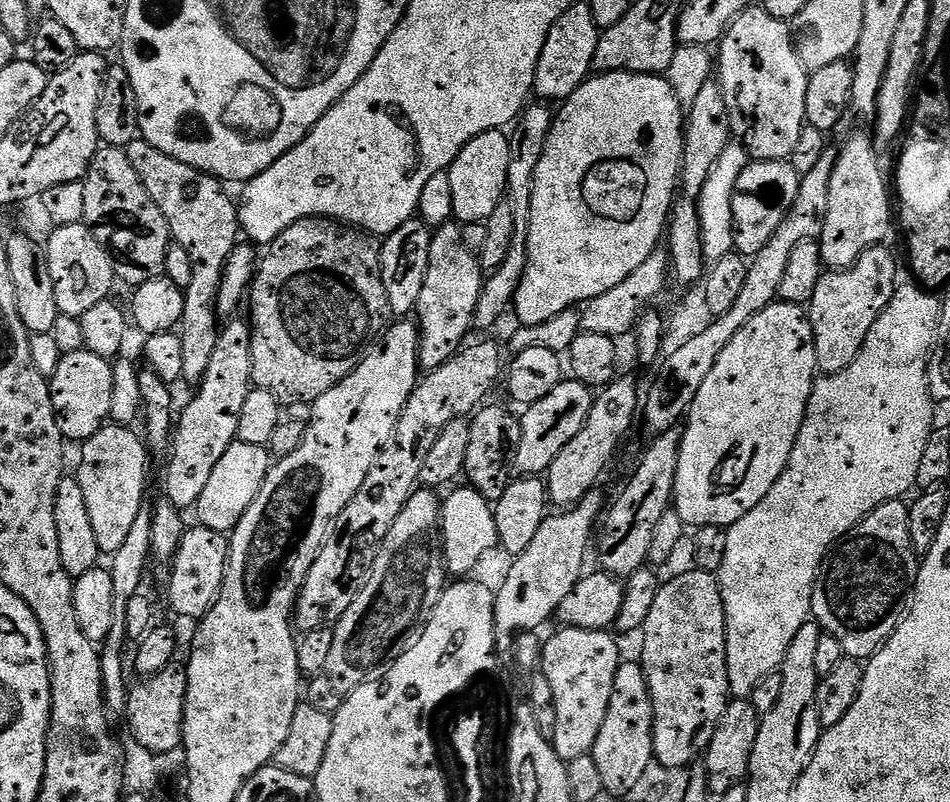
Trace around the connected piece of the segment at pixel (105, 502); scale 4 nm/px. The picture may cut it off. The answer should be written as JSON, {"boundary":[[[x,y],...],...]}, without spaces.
{"boundary":[[[109,423],[89,440],[83,441],[80,469],[74,472],[86,498],[86,510],[94,525],[101,553],[111,554],[126,543],[138,510],[146,503],[144,491],[148,488],[148,456],[150,449],[140,436],[128,426]]]}

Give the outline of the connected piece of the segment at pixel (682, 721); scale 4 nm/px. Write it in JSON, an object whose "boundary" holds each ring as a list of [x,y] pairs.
{"boundary":[[[701,568],[691,571],[661,583],[642,629],[644,645],[638,656],[654,702],[654,760],[664,768],[687,769],[705,755],[730,701],[720,581]]]}

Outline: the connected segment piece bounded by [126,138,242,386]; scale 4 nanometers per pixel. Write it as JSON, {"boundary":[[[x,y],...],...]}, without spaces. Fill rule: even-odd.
{"boundary":[[[143,138],[130,142],[126,149],[130,158],[130,166],[138,170],[138,178],[146,186],[150,198],[162,210],[166,222],[172,231],[172,238],[175,243],[181,244],[190,254],[190,262],[194,266],[194,279],[190,286],[184,289],[184,309],[180,319],[178,335],[182,342],[182,380],[183,383],[199,385],[206,374],[206,368],[210,366],[210,358],[214,355],[214,346],[220,337],[221,325],[218,321],[218,290],[222,286],[224,271],[228,265],[230,254],[236,249],[238,237],[241,235],[240,218],[238,215],[238,204],[235,199],[228,197],[228,192],[223,183],[215,176],[206,174],[194,166],[186,166],[186,162],[178,162],[178,158],[170,158],[170,154],[162,154],[158,146],[150,146]]]}

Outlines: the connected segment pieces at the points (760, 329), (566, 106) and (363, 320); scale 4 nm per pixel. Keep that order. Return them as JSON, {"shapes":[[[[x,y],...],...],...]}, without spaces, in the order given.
{"shapes":[[[[777,302],[766,306],[762,314],[754,314],[754,318],[750,318],[750,322],[746,322],[746,326],[742,326],[742,330],[734,334],[734,338],[730,338],[730,346],[726,346],[726,350],[718,354],[718,362],[714,362],[714,370],[710,370],[706,382],[702,382],[702,390],[698,390],[698,398],[694,398],[692,407],[688,410],[686,423],[683,425],[682,454],[678,458],[678,474],[672,491],[672,503],[685,526],[692,530],[706,526],[718,526],[727,530],[731,524],[738,522],[738,518],[746,518],[746,514],[750,514],[750,510],[754,510],[754,506],[758,506],[758,502],[762,502],[762,498],[770,494],[770,486],[774,486],[774,482],[782,478],[782,470],[786,470],[786,462],[790,462],[794,442],[798,442],[798,434],[802,430],[812,386],[817,379],[814,330],[808,321],[807,311],[801,305]]],[[[601,72],[599,74],[589,75],[582,86],[578,86],[578,90],[574,90],[574,94],[570,94],[567,100],[559,105],[558,111],[555,113],[552,121],[552,129],[546,138],[546,150],[542,150],[542,162],[538,162],[538,170],[534,170],[534,194],[530,202],[530,234],[528,235],[528,261],[526,262],[526,270],[522,274],[522,282],[516,291],[516,299],[514,301],[514,316],[520,319],[519,323],[523,327],[538,326],[542,322],[546,322],[550,318],[554,318],[558,314],[575,309],[577,306],[583,306],[589,300],[598,298],[602,294],[606,294],[610,290],[614,290],[614,286],[618,286],[622,282],[626,282],[626,278],[630,278],[630,274],[634,274],[634,270],[638,270],[638,266],[642,266],[646,262],[646,258],[650,258],[652,252],[657,251],[659,242],[665,235],[666,229],[670,223],[672,215],[672,202],[678,195],[678,185],[680,182],[680,168],[684,165],[684,134],[686,131],[686,112],[680,103],[680,99],[674,94],[674,90],[670,86],[670,82],[663,75],[657,74],[638,74],[637,72]]],[[[311,216],[305,220],[294,222],[270,245],[267,245],[268,252],[259,257],[256,274],[252,278],[250,289],[250,304],[252,300],[252,382],[253,385],[270,394],[274,394],[285,405],[305,404],[311,406],[316,403],[326,390],[338,386],[342,378],[346,378],[360,364],[366,349],[389,327],[390,313],[388,311],[388,299],[386,298],[386,286],[382,282],[382,266],[380,265],[380,249],[377,237],[358,228],[342,224],[338,220],[330,220],[327,216]]]]}

